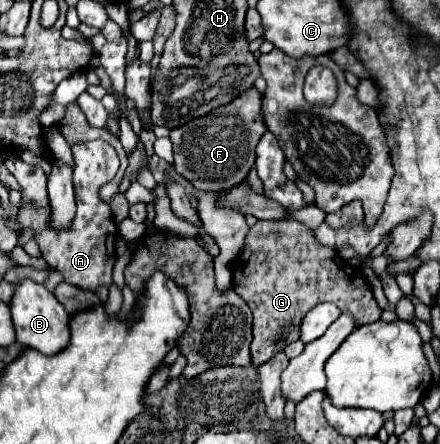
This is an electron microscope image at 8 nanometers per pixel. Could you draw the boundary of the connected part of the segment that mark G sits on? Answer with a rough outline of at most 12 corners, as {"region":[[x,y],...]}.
{"region":[[295,219],[257,221],[233,261],[253,367],[335,303],[381,317],[361,267]]}

